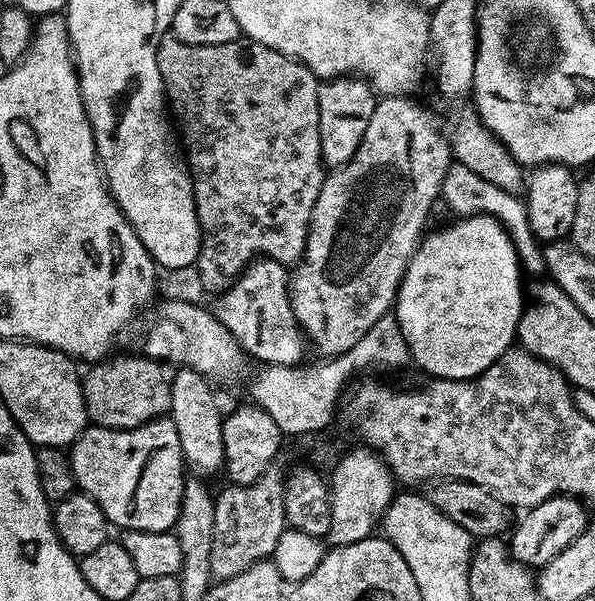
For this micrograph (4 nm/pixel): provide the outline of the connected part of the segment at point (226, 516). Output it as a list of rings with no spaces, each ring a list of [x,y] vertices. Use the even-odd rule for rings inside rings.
[[[279,463],[268,465],[261,479],[253,483],[228,484],[226,488],[215,497],[211,544],[211,575],[215,581],[224,581],[233,575],[241,575],[241,571],[253,567],[253,563],[268,560],[287,525],[283,506],[287,490],[285,469],[282,469]]]

